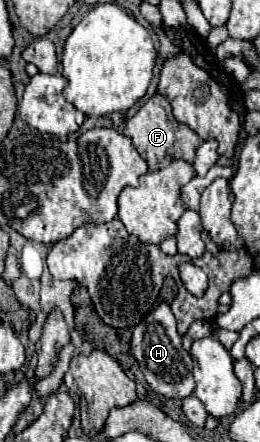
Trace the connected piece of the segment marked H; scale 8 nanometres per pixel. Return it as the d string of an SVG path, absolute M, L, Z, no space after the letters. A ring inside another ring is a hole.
M160 303L140 325L132 331L132 355L138 361L148 387L166 399L184 399L192 395L196 383L192 377L192 357L182 349L182 339L176 331L176 319L168 303Z

